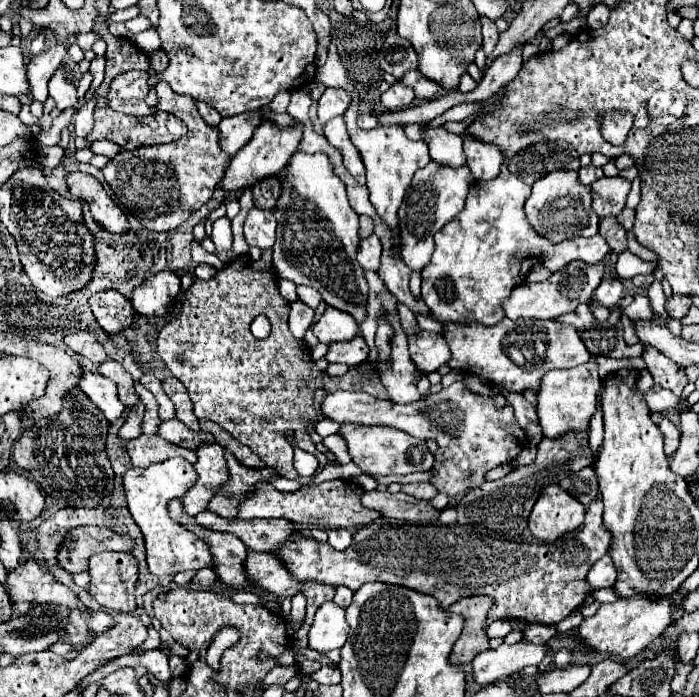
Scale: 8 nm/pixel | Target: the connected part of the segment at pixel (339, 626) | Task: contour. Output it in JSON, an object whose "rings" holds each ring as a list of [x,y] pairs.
{"rings":[[[324,603],[314,617],[308,633],[308,647],[318,653],[328,653],[340,649],[348,639],[348,623],[344,619],[344,609],[336,603]]]}

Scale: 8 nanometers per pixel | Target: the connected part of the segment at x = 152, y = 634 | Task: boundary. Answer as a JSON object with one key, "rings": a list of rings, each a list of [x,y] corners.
{"rings":[[[148,627],[148,639],[146,639],[146,641],[140,645],[140,649],[134,651],[134,653],[136,653],[136,655],[142,655],[142,653],[146,653],[146,651],[150,651],[150,649],[156,649],[158,643],[160,643],[158,631],[156,631],[154,627]]]}

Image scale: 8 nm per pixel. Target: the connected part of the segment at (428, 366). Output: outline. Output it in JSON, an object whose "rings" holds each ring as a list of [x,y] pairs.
{"rings":[[[416,327],[412,333],[408,333],[408,347],[410,359],[422,373],[432,373],[450,359],[450,349],[444,337],[434,331]]]}

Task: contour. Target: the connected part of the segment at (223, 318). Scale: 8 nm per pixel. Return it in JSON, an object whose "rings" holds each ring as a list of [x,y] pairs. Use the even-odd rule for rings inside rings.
{"rings":[[[264,251],[260,261],[252,261],[250,257],[244,257],[244,265],[242,265],[242,259],[234,259],[234,263],[218,271],[210,281],[198,279],[188,291],[180,293],[180,313],[176,313],[174,319],[166,327],[162,327],[158,335],[158,353],[162,361],[166,363],[166,367],[172,371],[172,375],[180,379],[184,387],[188,389],[188,395],[194,403],[194,413],[198,419],[210,419],[218,423],[224,431],[234,435],[234,439],[238,439],[242,445],[248,445],[254,453],[258,453],[262,461],[274,471],[278,471],[282,477],[300,479],[300,475],[296,473],[292,465],[294,449],[284,439],[284,433],[288,429],[294,431],[296,445],[302,451],[316,455],[316,459],[320,461],[318,471],[322,471],[324,465],[328,463],[328,459],[316,451],[316,443],[312,441],[308,433],[308,427],[316,427],[316,423],[326,417],[322,415],[320,409],[318,411],[314,409],[316,389],[324,389],[326,393],[338,391],[338,389],[344,389],[344,391],[366,389],[366,393],[378,399],[390,399],[390,395],[386,395],[386,389],[382,387],[380,377],[374,375],[374,371],[370,371],[366,363],[348,369],[348,373],[340,379],[330,377],[324,371],[320,371],[316,363],[310,359],[310,351],[306,343],[294,339],[294,335],[290,333],[288,313],[290,313],[290,305],[278,293],[278,287],[276,287],[272,251]],[[260,313],[266,315],[272,323],[272,333],[264,341],[254,339],[250,333],[250,323]]]}

